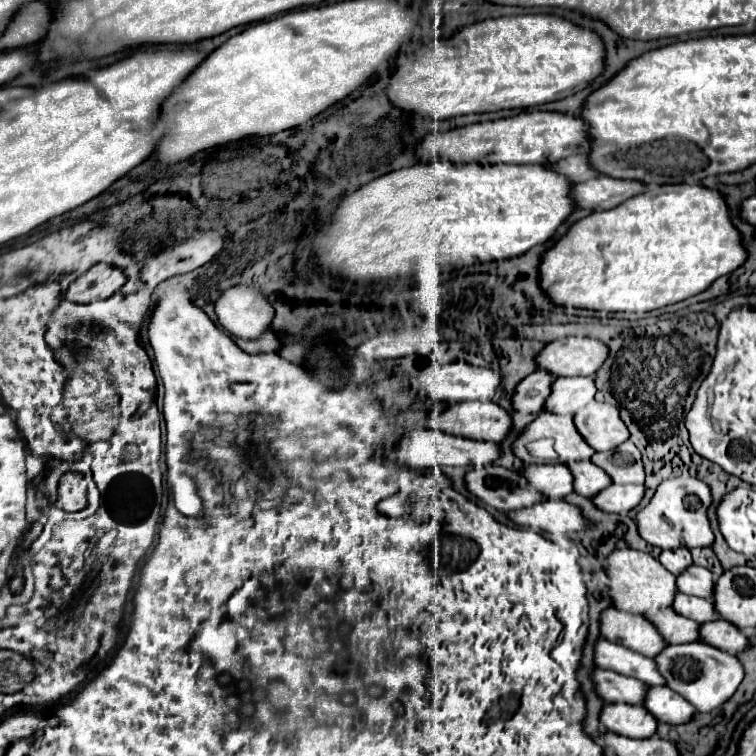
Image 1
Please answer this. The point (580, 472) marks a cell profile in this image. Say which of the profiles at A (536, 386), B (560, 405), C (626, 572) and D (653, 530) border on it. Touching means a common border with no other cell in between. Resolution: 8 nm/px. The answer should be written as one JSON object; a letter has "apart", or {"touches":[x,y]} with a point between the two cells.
{"A":"apart","B":"apart","C":"apart","D":"apart"}

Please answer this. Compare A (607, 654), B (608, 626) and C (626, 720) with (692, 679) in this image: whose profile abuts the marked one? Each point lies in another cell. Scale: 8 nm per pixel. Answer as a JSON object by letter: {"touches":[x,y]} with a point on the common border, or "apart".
{"A":{"touches":[658,671]},"B":{"touches":[660,651]},"C":"apart"}

